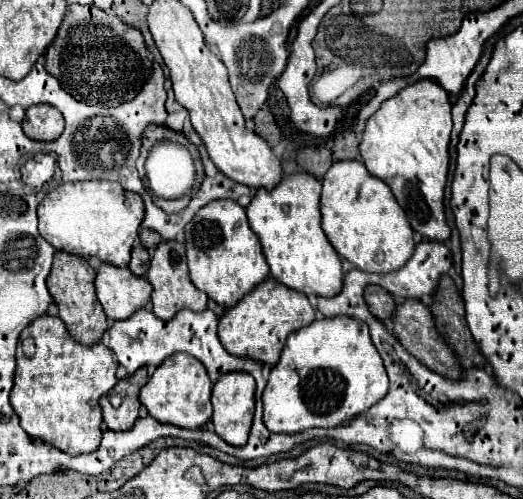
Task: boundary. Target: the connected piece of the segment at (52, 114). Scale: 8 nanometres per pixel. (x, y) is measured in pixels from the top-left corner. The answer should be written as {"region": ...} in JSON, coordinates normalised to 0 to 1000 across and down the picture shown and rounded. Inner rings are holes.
{"region":[[[80,206],[50,218],[42,259],[61,279],[99,283],[99,279],[111,279],[122,263],[122,234],[103,214],[92,214],[88,206]]]}

